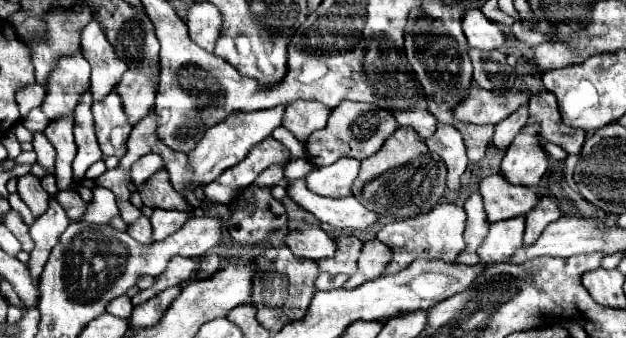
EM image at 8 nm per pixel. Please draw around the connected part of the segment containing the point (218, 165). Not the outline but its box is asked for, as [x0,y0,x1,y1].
[188,105,286,187]

